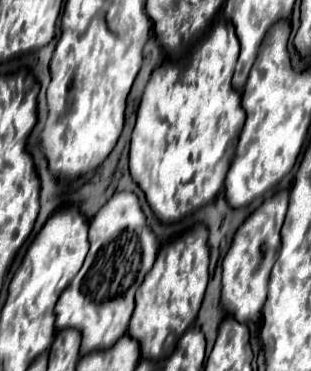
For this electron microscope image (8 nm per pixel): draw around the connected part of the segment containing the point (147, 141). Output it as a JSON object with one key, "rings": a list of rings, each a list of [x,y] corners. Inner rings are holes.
{"rings":[[[222,21],[210,29],[208,37],[186,59],[156,67],[144,89],[130,143],[130,173],[144,191],[154,215],[164,225],[184,219],[214,201],[222,191],[230,159],[234,157],[234,143],[238,143],[238,131],[242,131],[242,119],[246,119],[242,115],[240,93],[232,89],[238,51],[240,45],[234,27]]]}

